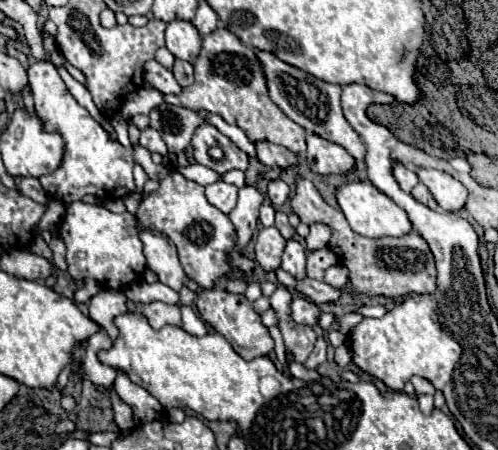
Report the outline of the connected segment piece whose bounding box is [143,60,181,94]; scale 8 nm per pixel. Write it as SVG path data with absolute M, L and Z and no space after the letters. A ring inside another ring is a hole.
M149 60L143 70L145 70L143 72L145 80L149 80L163 94L177 94L181 90L181 86L173 78L173 74L165 66L161 66L157 60Z

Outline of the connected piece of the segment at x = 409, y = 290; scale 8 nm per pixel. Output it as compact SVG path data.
M299 180L295 196L291 200L293 212L305 224L323 222L331 228L329 250L349 270L349 286L355 296L387 296L397 298L405 294L431 294L435 290L435 260L427 242L411 230L403 238L363 238L353 232L341 210L331 208L309 180Z

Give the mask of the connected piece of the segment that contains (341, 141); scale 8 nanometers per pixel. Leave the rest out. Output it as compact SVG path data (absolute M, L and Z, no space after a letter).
M257 50L257 58L263 66L263 74L267 78L267 88L269 88L269 98L299 126L303 126L309 132L315 132L317 136L331 140L339 146L343 146L357 162L361 162L365 158L365 144L361 142L359 134L349 126L349 122L345 120L343 112L341 112L341 86L337 84L329 84L323 82L291 64L285 64L283 60L279 60L275 54L265 52L265 50Z

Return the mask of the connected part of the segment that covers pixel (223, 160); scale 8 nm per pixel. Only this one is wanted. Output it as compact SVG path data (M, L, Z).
M203 124L195 130L191 148L197 164L203 164L219 174L233 168L247 170L249 166L249 156L211 124Z

